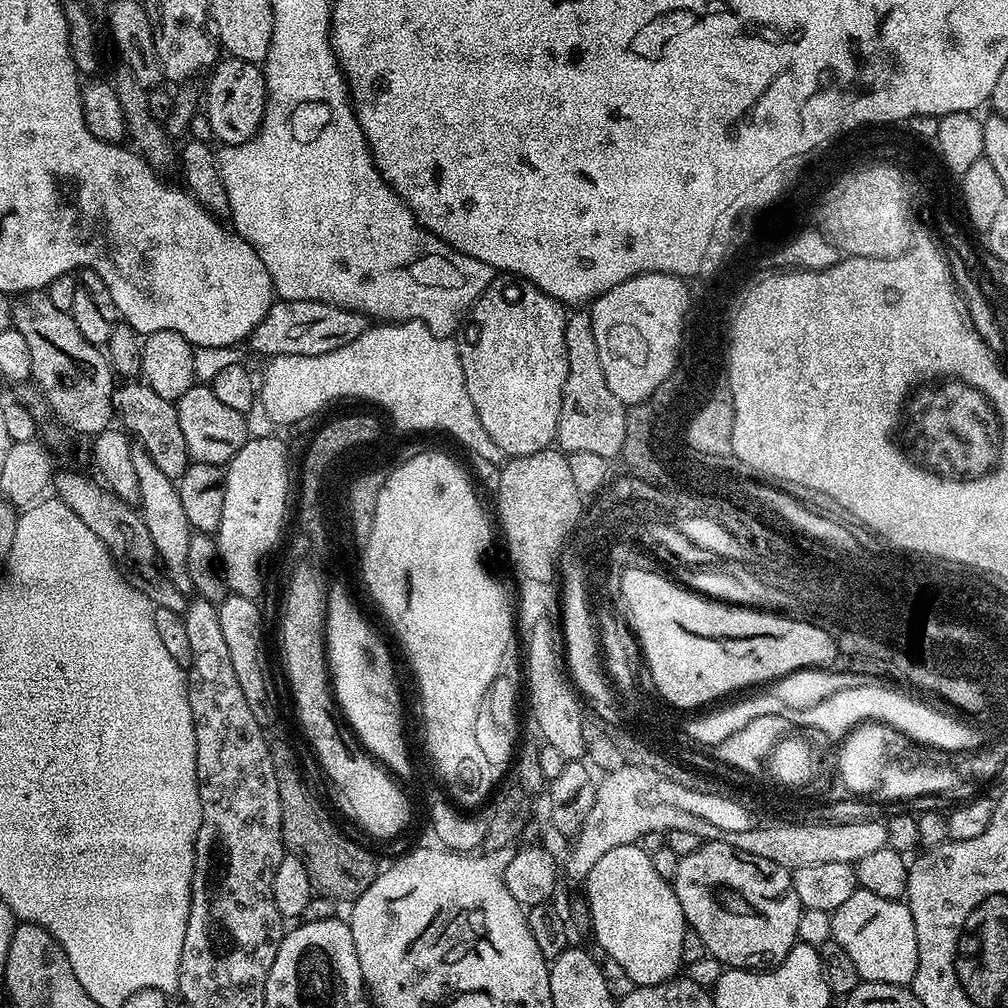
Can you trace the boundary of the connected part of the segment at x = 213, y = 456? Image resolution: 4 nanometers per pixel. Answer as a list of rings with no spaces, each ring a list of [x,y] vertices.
[[[207,383],[193,384],[180,400],[175,401],[175,406],[189,457],[195,463],[227,465],[250,438],[245,413],[230,410],[230,406],[225,406]]]

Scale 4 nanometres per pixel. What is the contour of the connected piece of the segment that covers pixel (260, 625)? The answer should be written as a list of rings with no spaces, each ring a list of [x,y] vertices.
[[[230,594],[218,606],[218,611],[226,647],[230,649],[230,662],[234,662],[238,686],[242,686],[242,694],[250,705],[254,718],[258,718],[260,727],[268,730],[276,720],[276,712],[272,709],[272,696],[268,693],[268,672],[260,661],[264,656],[264,616],[258,605],[256,600]]]

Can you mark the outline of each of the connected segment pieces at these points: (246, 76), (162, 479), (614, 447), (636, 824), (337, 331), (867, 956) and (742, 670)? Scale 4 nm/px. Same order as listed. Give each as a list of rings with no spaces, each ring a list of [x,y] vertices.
[[[224,58],[211,69],[208,89],[202,92],[202,112],[221,145],[241,144],[256,134],[264,117],[264,73],[260,64]]]
[[[133,447],[132,457],[134,458],[134,470],[138,473],[140,517],[146,522],[146,530],[150,530],[150,538],[154,538],[154,546],[158,550],[160,562],[164,565],[164,572],[168,575],[168,580],[174,582],[174,586],[178,586],[178,590],[182,590],[185,594],[191,593],[192,583],[190,582],[190,570],[186,566],[186,557],[190,554],[190,542],[194,530],[190,522],[186,522],[182,498],[178,498],[176,489],[177,481],[171,480],[158,470],[144,447]]]
[[[591,311],[573,312],[576,313],[566,319],[568,377],[555,443],[565,454],[585,452],[616,458],[622,450],[622,438],[626,438],[626,409],[622,402],[618,402],[614,390],[606,386],[606,374],[602,374],[602,361],[598,358],[598,342],[594,342]]]
[[[624,765],[607,773],[603,779],[597,783],[594,807],[591,808],[582,830],[574,838],[573,844],[576,845],[568,856],[568,872],[574,879],[580,882],[587,881],[594,862],[598,862],[602,854],[607,854],[618,846],[639,845],[640,840],[646,838],[646,834],[682,831],[695,834],[701,842],[716,840],[718,827],[703,818],[698,818],[697,815],[662,802],[656,793],[656,786],[649,786],[647,778],[637,768]]]
[[[277,299],[253,330],[250,345],[263,358],[317,356],[338,350],[338,346],[346,346],[346,342],[354,342],[354,338],[363,334],[365,327],[366,320],[361,313],[337,308],[335,304],[323,304],[317,300]]]
[[[857,887],[854,894],[850,894],[847,902],[842,902],[842,906],[838,906],[836,912],[831,913],[832,918],[832,934],[831,939],[838,942],[838,946],[842,946],[842,950],[846,950],[846,954],[850,954],[851,961],[854,962],[854,970],[858,970],[861,981],[869,980],[870,982],[882,982],[883,984],[902,984],[911,985],[914,974],[918,970],[918,938],[914,934],[914,918],[910,914],[907,903],[899,900],[891,900],[890,898],[878,898],[878,894],[870,894],[870,890]]]
[[[626,570],[621,576],[621,598],[623,615],[628,615],[628,624],[636,631],[635,639],[653,674],[658,696],[674,709],[692,710],[688,708],[719,701],[724,688],[736,688],[736,684],[748,684],[748,680],[764,680],[764,676],[776,676],[776,672],[788,672],[788,668],[820,666],[820,660],[828,659],[837,647],[832,636],[818,625],[788,624],[788,620],[771,620],[769,616],[751,616],[747,611],[702,604],[672,588],[672,584],[664,584],[664,575],[650,570]]]

